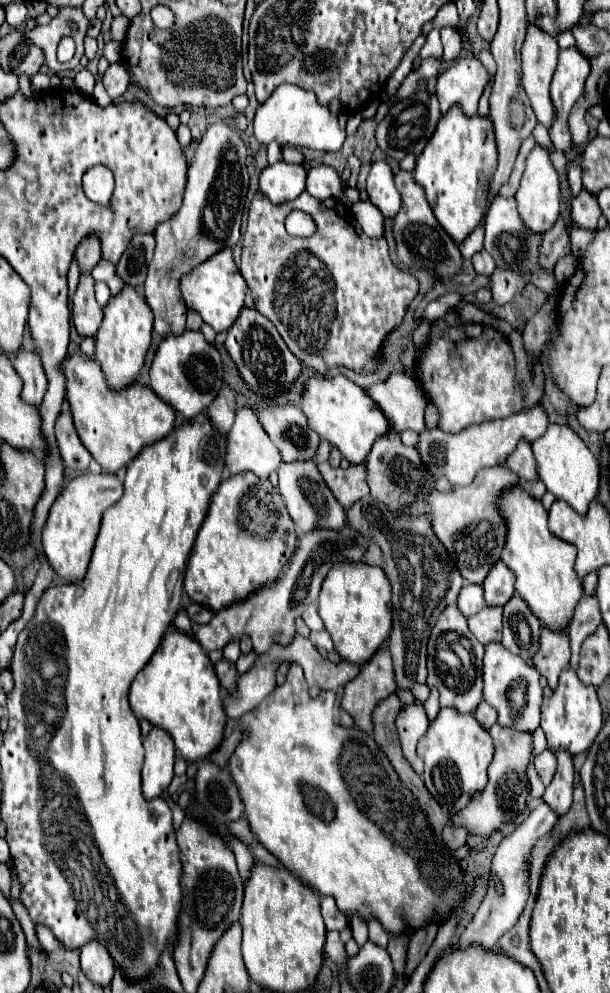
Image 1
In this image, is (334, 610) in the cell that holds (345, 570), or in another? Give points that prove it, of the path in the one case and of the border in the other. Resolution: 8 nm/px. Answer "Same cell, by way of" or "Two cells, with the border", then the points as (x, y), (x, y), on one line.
Same cell, by way of (339, 572)

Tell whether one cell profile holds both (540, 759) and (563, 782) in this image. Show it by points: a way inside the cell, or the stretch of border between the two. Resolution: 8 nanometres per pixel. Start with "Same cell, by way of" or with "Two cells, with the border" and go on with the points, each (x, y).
Two cells, with the border (546, 787), (549, 786), (549, 784), (551, 784), (557, 771), (557, 759), (554, 751)

